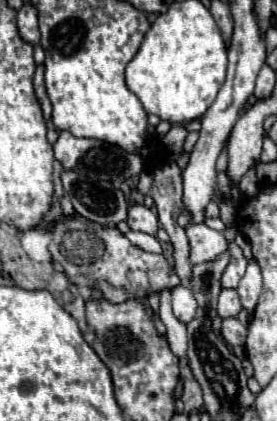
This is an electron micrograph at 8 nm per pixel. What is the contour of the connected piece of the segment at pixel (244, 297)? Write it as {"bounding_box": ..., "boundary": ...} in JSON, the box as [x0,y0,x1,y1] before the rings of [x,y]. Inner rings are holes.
{"bounding_box":[237,261,261,313],"boundary":[[[251,261],[247,265],[247,271],[243,275],[243,279],[239,281],[239,287],[237,287],[237,293],[241,297],[241,305],[253,313],[255,305],[257,305],[257,299],[261,295],[261,271],[257,267],[255,261]]]}

